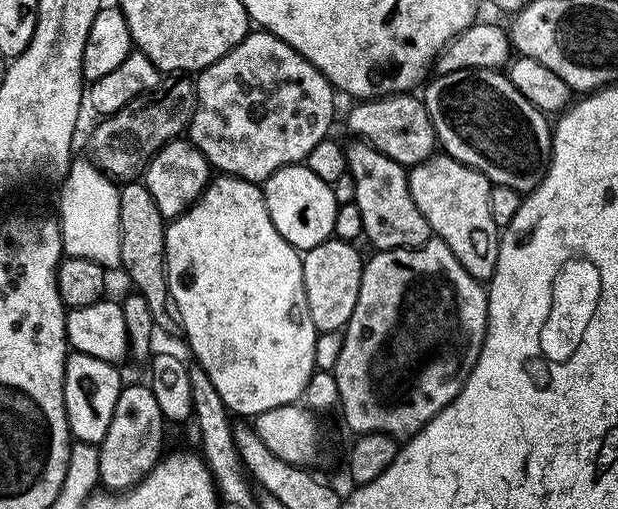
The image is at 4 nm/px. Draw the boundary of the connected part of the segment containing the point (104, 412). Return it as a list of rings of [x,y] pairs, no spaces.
[[[72,352],[68,356],[63,380],[63,398],[65,399],[67,425],[71,428],[71,435],[75,441],[84,441],[97,447],[105,439],[105,431],[109,431],[109,423],[113,419],[113,407],[117,407],[119,390],[125,384],[124,378],[119,378],[119,373],[115,369],[118,368],[112,362],[93,359],[93,355]]]

